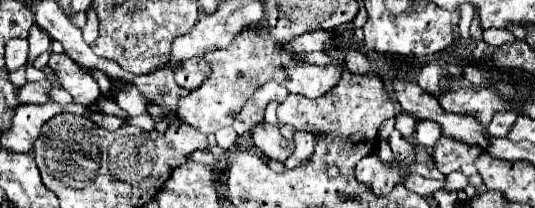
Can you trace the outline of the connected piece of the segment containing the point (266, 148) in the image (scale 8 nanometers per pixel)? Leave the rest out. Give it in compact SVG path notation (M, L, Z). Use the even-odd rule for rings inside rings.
M262 124L262 126L256 126L254 132L252 132L252 140L254 144L272 160L276 162L284 162L286 158L292 156L294 152L294 142L292 140L286 140L282 134L280 134L280 128L278 126L272 126L272 124Z

